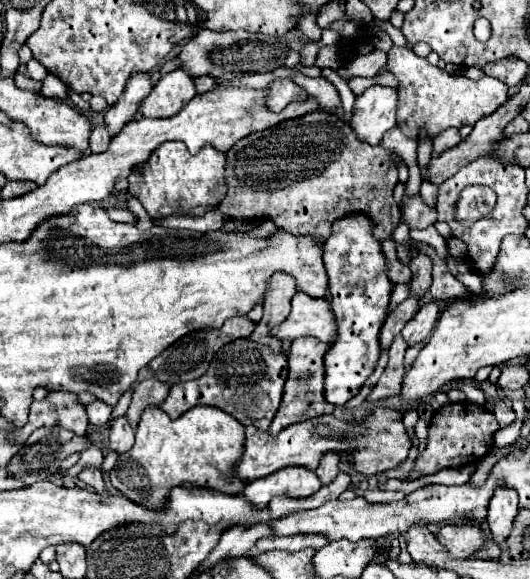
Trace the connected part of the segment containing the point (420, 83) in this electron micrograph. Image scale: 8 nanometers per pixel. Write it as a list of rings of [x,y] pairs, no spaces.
[[[393,46],[389,50],[387,68],[399,80],[397,126],[415,142],[433,140],[447,128],[475,126],[477,120],[493,114],[509,98],[509,88],[501,80],[489,76],[483,76],[481,80],[469,80],[461,74],[447,74],[439,66],[431,66],[425,58],[411,52],[411,48]]]

